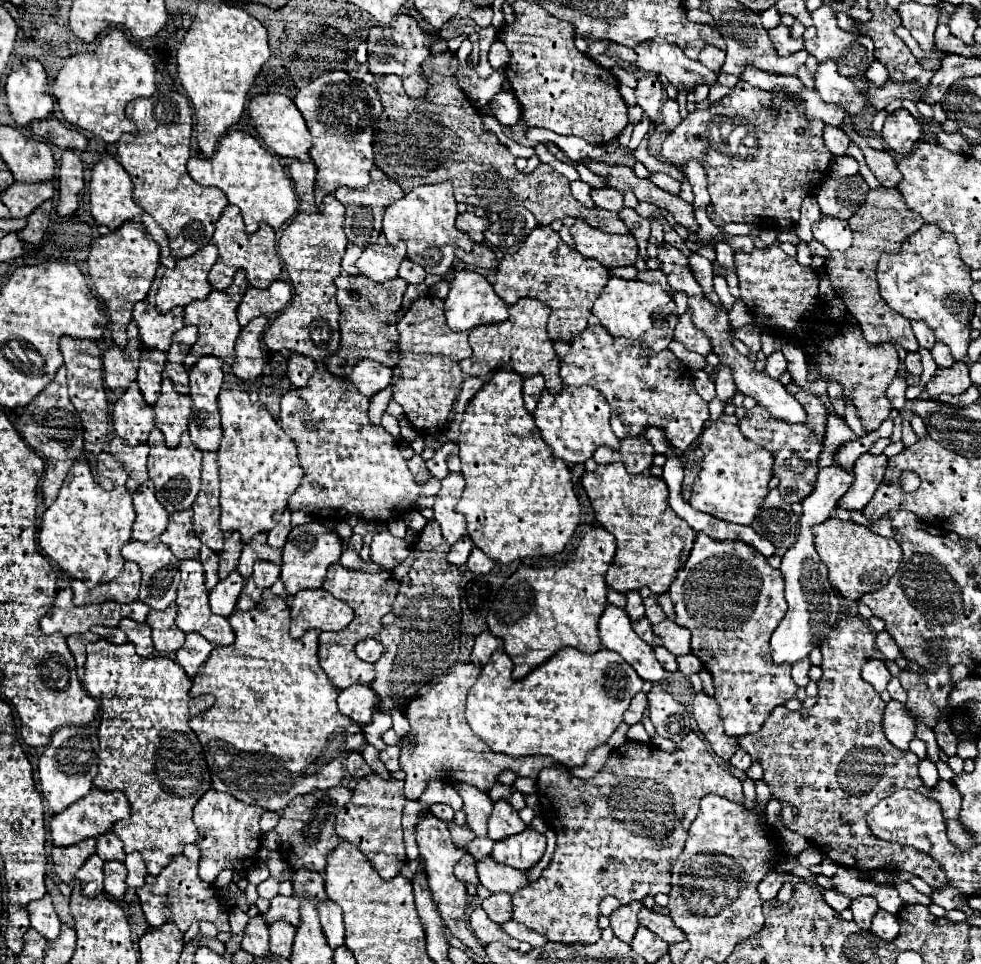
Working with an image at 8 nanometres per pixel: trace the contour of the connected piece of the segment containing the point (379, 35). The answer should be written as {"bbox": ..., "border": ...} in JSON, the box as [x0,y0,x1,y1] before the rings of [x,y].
{"bbox":[368,15,438,75],"border":[[[398,15],[390,25],[386,27],[372,27],[368,35],[368,71],[372,75],[388,75],[400,73],[402,63],[420,65],[430,55],[430,45],[438,41],[434,35],[424,35],[420,31],[418,23],[410,15]]]}

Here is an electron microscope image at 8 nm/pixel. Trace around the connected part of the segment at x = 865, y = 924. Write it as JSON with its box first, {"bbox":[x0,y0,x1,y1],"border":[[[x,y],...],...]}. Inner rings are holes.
{"bbox":[850,895,878,931],"border":[[[864,895],[864,897],[856,897],[856,899],[852,901],[852,907],[850,907],[850,909],[852,909],[852,913],[854,913],[854,923],[856,923],[860,929],[868,931],[868,929],[870,929],[870,921],[872,921],[874,913],[878,911],[878,903],[876,903],[874,897]]]}

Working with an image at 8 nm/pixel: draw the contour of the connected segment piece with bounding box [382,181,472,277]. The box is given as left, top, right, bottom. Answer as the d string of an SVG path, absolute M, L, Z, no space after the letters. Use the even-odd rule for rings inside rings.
M450 181L438 183L438 185L422 185L412 189L408 195L404 195L400 201L394 201L386 213L384 213L384 237L390 245L396 245L398 241L404 241L408 247L408 259L422 265L426 273L432 275L446 275L454 261L456 247L468 251L472 250L472 241L466 237L466 233L458 231L456 221L456 201L452 193Z

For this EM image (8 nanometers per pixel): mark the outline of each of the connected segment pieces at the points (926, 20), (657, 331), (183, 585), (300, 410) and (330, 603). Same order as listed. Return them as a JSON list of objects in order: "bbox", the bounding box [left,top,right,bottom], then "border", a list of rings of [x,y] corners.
[{"bbox":[898,1,940,57],"border":[[[916,1],[900,3],[898,15],[902,19],[902,25],[912,33],[912,37],[930,57],[934,57],[934,53],[940,53],[934,47],[934,31],[938,27],[940,17],[940,11],[934,5],[920,5]]]},{"bbox":[592,277,678,351],"border":[[[610,277],[602,295],[594,301],[592,315],[600,319],[600,325],[606,327],[606,331],[612,337],[628,337],[628,339],[644,341],[650,349],[664,351],[672,341],[672,331],[678,323],[674,309],[676,305],[672,301],[672,295],[666,293],[660,285],[642,283],[636,279],[626,281],[626,279]]]},{"bbox":[176,561,234,647],"border":[[[182,561],[180,563],[180,573],[182,573],[182,581],[180,581],[180,587],[178,587],[178,599],[176,599],[176,605],[178,605],[178,617],[176,617],[176,627],[184,633],[200,633],[202,637],[206,637],[212,645],[220,645],[220,647],[226,647],[226,645],[234,645],[234,631],[228,623],[226,617],[220,617],[220,615],[214,615],[210,611],[210,605],[208,605],[208,591],[204,587],[204,571],[202,571],[202,565],[198,561]]]},{"bbox":[280,369,440,521],"border":[[[316,369],[314,375],[310,377],[310,383],[306,387],[300,387],[300,389],[290,389],[282,395],[280,399],[280,427],[284,429],[284,433],[296,443],[298,447],[298,459],[300,459],[300,467],[304,469],[304,477],[302,477],[302,483],[300,487],[294,491],[294,495],[290,497],[288,501],[288,509],[290,511],[304,511],[308,515],[314,515],[314,517],[320,517],[320,519],[344,519],[346,515],[358,515],[360,519],[364,521],[388,521],[392,519],[394,515],[396,517],[402,517],[406,511],[410,511],[410,507],[414,507],[414,501],[418,497],[430,497],[430,495],[436,495],[440,491],[440,481],[430,477],[430,481],[426,485],[418,485],[406,465],[406,461],[402,459],[400,455],[400,445],[398,441],[380,425],[372,425],[370,419],[368,419],[368,399],[352,385],[352,381],[348,377],[336,377],[332,373],[328,373],[328,369]]]},{"bbox":[290,589,354,637],"border":[[[324,589],[302,591],[290,597],[290,635],[302,637],[308,629],[340,631],[354,619],[354,611],[346,601],[336,599]]]}]

